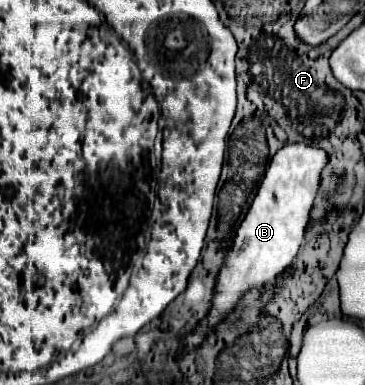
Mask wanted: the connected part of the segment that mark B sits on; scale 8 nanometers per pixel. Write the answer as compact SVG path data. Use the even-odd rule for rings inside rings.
M286 144L282 150L274 154L262 178L258 194L240 228L236 230L232 246L224 258L222 270L218 274L218 290L212 302L212 310L206 316L206 320L202 320L200 326L184 340L184 348L198 348L202 340L210 334L210 330L202 328L206 326L206 322L216 326L216 322L220 322L234 308L234 304L246 290L274 280L282 270L286 270L292 264L304 240L304 228L326 162L328 156L324 150L306 144Z

